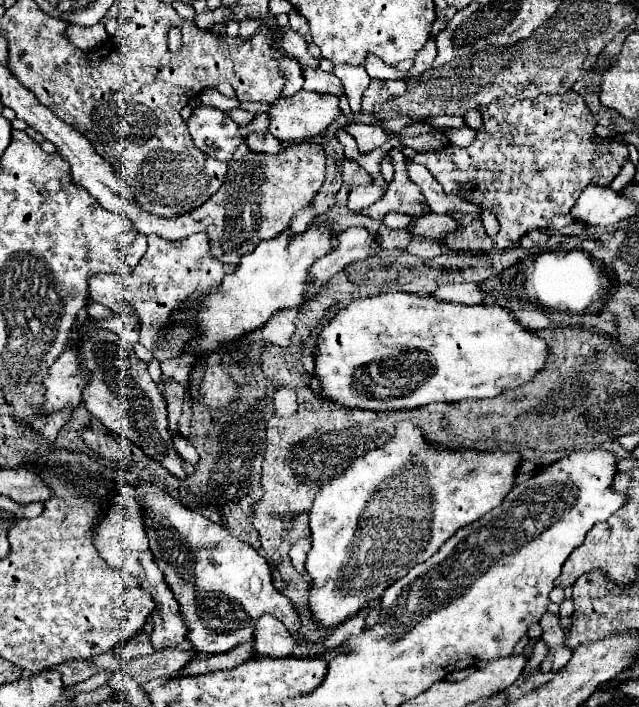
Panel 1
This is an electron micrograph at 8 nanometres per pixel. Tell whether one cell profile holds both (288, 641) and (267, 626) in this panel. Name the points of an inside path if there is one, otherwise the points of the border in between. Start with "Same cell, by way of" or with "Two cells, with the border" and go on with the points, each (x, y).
Same cell, by way of (275, 642)

